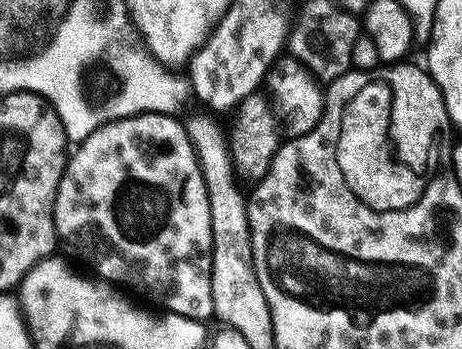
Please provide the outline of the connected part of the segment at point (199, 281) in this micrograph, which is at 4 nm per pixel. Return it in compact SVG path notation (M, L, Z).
M140 113L134 117L120 117L118 121L108 121L83 139L77 149L68 154L65 170L55 195L55 227L62 246L66 245L81 261L90 265L92 272L100 280L108 281L126 290L134 289L142 293L154 306L167 313L178 313L192 321L208 322L213 317L213 300L211 299L211 207L207 199L207 187L203 183L201 168L189 142L184 124L176 121L176 116L167 113Z

